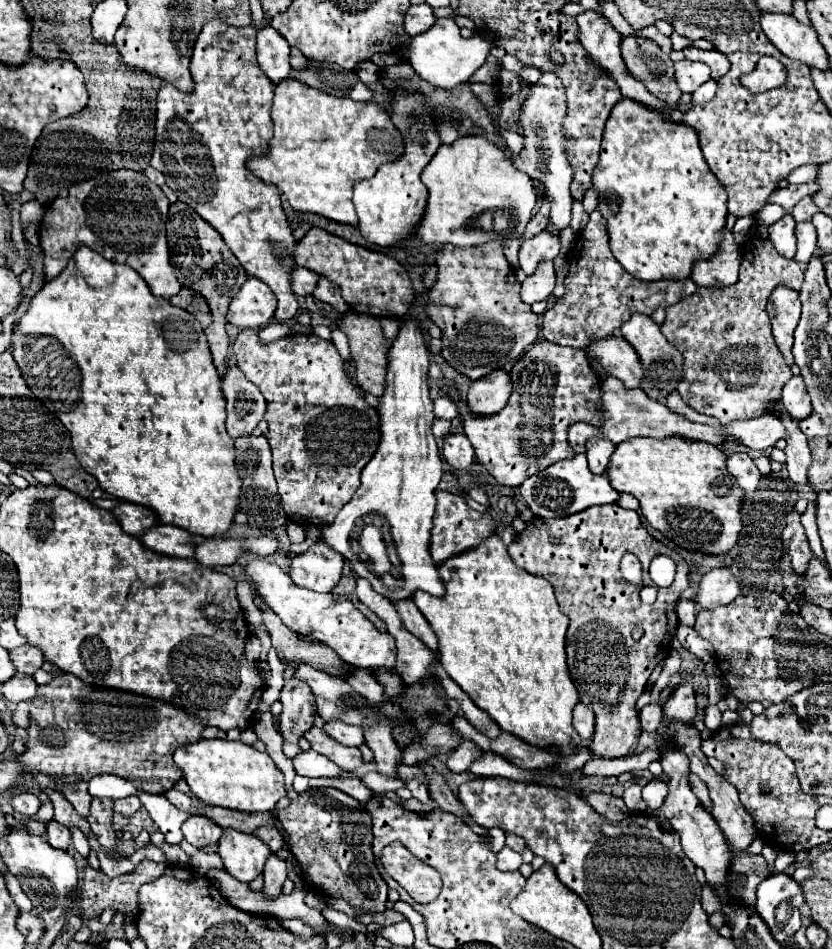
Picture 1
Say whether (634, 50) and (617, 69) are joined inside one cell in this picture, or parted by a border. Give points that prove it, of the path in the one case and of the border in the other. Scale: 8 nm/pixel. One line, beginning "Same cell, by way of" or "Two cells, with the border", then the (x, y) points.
Two cells, with the border (621, 36), (620, 49), (624, 63), (628, 68), (628, 73), (640, 83), (643, 83), (652, 95), (663, 101)

